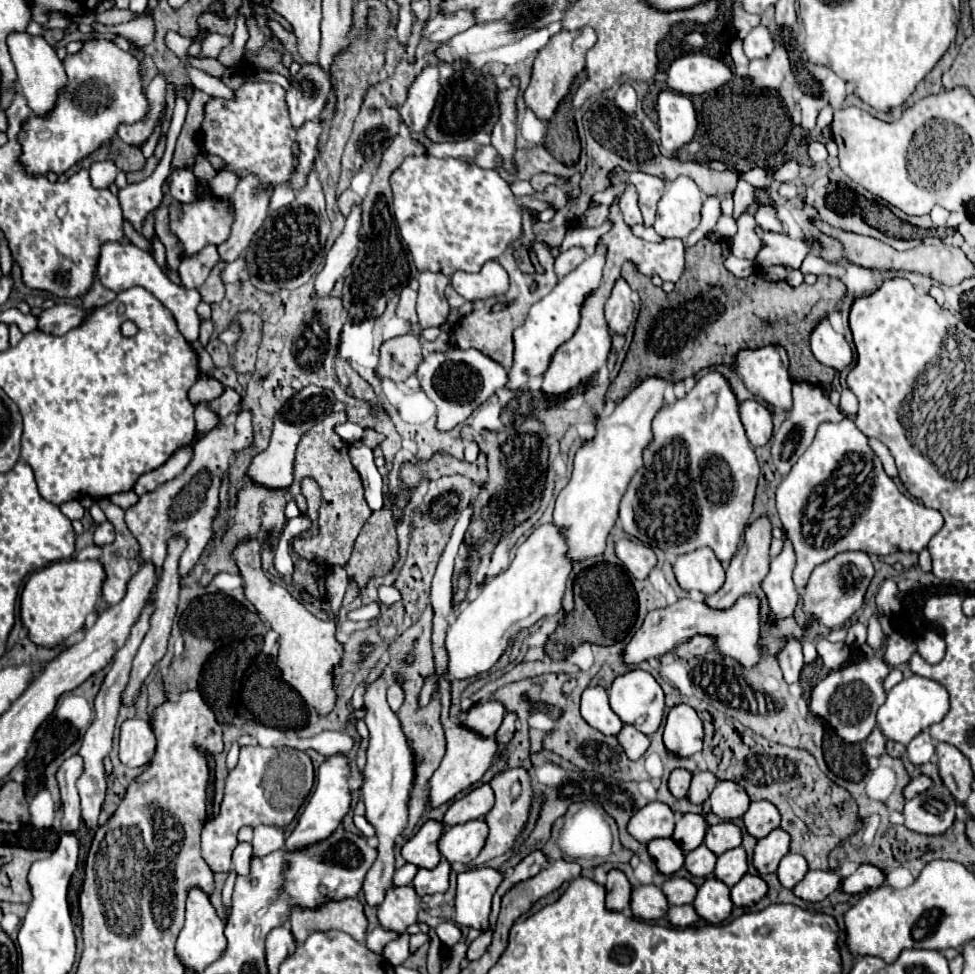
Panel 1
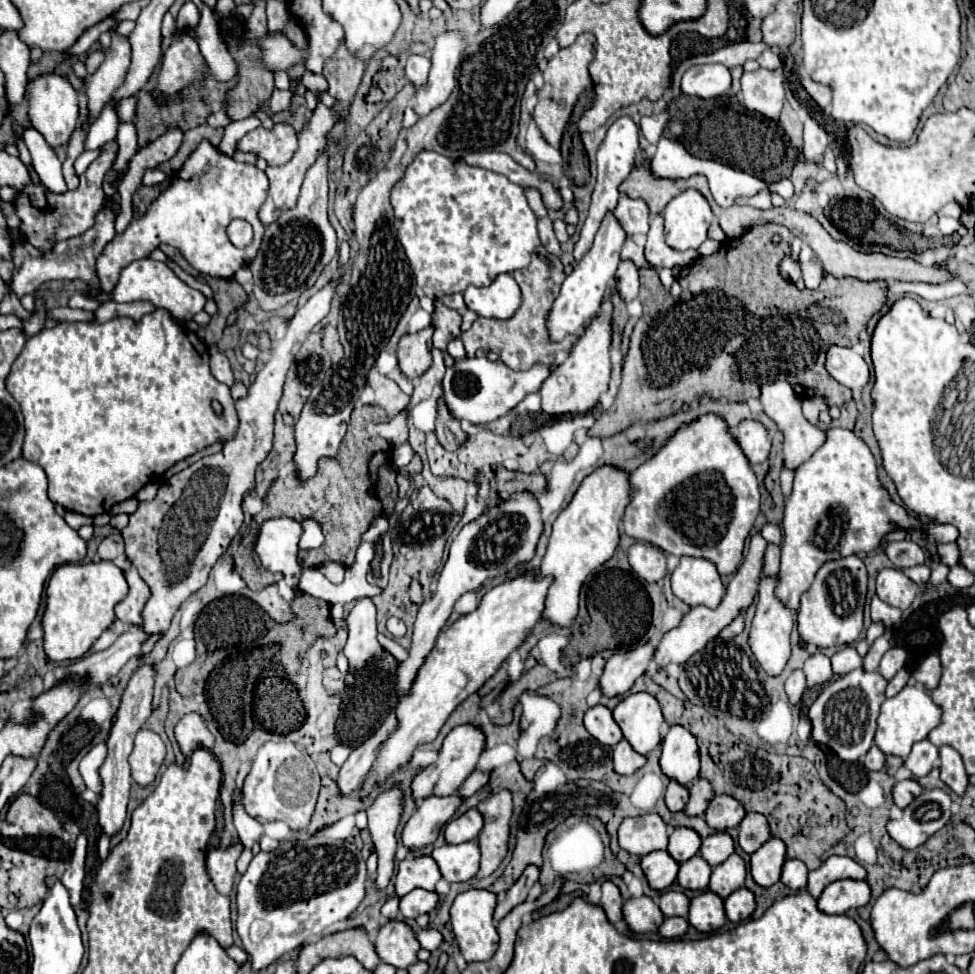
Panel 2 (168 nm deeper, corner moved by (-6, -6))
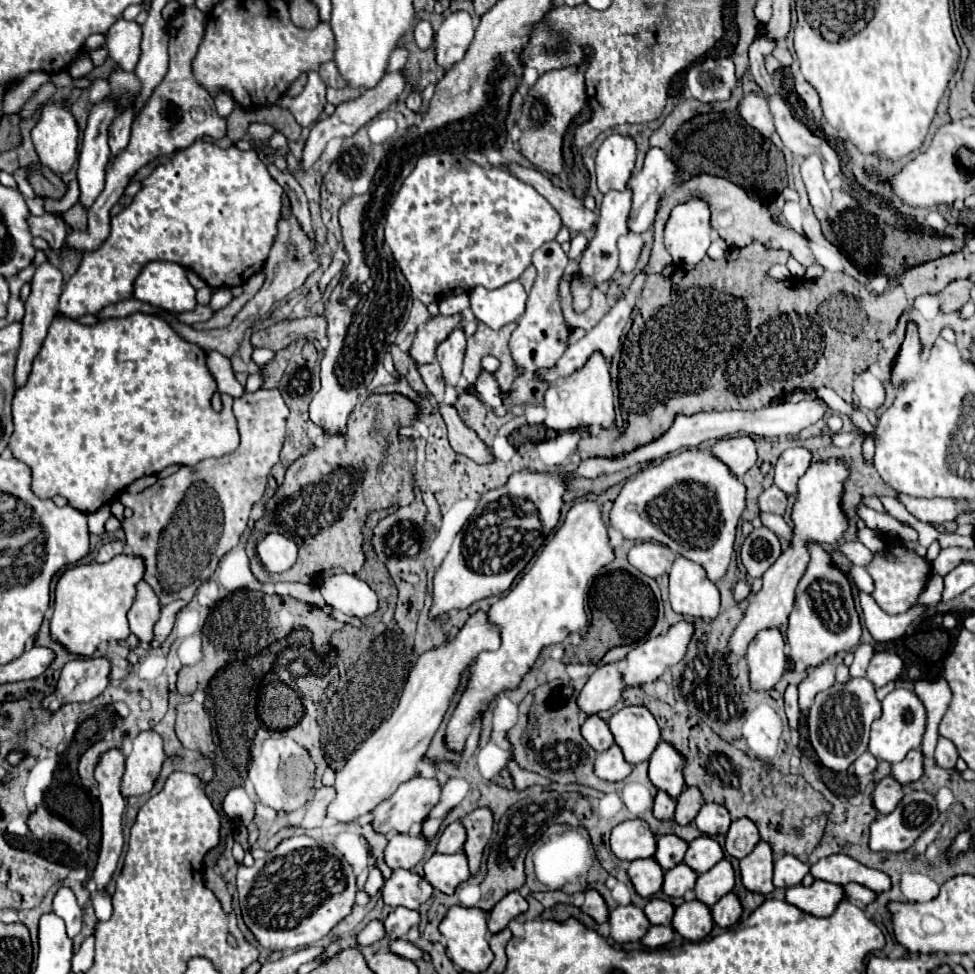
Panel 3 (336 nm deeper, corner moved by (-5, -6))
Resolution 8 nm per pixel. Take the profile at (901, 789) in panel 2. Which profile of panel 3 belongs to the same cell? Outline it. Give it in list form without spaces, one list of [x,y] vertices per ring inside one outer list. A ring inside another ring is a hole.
[[[884,777],[882,781],[878,781],[872,791],[872,805],[882,815],[892,813],[900,799],[902,799],[902,787],[892,777]]]

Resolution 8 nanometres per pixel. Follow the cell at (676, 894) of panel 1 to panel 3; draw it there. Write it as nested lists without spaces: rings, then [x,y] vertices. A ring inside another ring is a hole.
[[[650,899],[644,907],[644,915],[648,917],[650,925],[670,925],[674,907],[664,899]]]

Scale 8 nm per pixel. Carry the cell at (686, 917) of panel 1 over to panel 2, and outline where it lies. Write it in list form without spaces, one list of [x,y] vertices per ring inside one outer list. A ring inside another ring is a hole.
[[[667,917],[663,921],[663,925],[659,927],[659,933],[665,939],[675,939],[675,937],[683,937],[689,931],[689,921],[685,917]]]

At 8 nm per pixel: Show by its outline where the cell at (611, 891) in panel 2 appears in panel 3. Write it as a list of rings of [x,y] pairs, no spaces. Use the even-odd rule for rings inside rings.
[[[588,889],[588,891],[586,891],[586,899],[584,899],[584,903],[582,903],[582,911],[584,911],[586,915],[590,915],[598,925],[608,921],[608,907],[606,907],[604,899],[602,899],[594,889]]]

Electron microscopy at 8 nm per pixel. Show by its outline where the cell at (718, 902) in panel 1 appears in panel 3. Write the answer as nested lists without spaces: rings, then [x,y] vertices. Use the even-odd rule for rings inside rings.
[[[696,899],[690,903],[678,905],[672,917],[672,927],[676,933],[680,933],[688,941],[704,939],[714,927],[710,907],[706,907]]]

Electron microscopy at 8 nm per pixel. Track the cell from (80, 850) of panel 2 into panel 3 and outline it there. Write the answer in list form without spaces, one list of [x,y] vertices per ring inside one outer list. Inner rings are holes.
[[[62,887],[58,895],[54,897],[54,913],[64,919],[66,933],[70,939],[74,939],[82,929],[82,909],[76,903],[76,897],[70,889]]]

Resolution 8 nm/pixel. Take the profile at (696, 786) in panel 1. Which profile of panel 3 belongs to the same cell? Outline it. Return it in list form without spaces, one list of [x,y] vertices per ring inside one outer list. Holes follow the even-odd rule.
[[[686,787],[686,789],[680,793],[678,801],[676,801],[674,821],[676,821],[678,825],[688,825],[688,823],[692,823],[694,817],[696,817],[696,813],[700,811],[702,803],[704,803],[704,801],[702,801],[702,795],[700,795],[700,789],[696,789],[696,787]]]

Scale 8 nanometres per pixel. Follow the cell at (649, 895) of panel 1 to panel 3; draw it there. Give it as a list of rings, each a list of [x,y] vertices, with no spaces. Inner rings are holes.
[[[622,905],[610,911],[608,923],[610,923],[610,937],[620,945],[640,941],[650,927],[648,919],[644,919],[644,911],[634,905]]]

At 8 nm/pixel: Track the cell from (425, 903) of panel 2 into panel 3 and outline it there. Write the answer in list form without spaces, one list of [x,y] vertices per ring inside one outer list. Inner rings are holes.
[[[398,907],[384,921],[386,937],[390,937],[390,939],[402,939],[412,925],[418,925],[418,921],[420,921],[418,911],[408,911],[406,907]]]

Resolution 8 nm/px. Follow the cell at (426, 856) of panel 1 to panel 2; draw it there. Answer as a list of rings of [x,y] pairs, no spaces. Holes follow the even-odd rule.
[[[417,855],[411,859],[403,859],[397,869],[395,893],[399,897],[403,897],[409,891],[413,891],[415,887],[433,891],[439,879],[441,879],[441,871],[431,855]]]

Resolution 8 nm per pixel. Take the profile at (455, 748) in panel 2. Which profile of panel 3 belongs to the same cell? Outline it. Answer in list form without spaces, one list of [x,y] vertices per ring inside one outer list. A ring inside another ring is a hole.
[[[416,775],[414,779],[402,783],[398,791],[392,795],[392,799],[380,803],[372,811],[372,827],[376,833],[390,836],[392,834],[405,833],[416,835],[421,832],[424,819],[428,817],[430,809],[438,803],[440,799],[442,785],[438,779],[426,779],[422,775]]]

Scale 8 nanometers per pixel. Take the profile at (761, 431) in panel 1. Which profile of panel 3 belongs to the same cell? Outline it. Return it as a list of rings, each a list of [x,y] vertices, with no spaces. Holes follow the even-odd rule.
[[[750,437],[720,439],[710,447],[710,453],[720,459],[734,477],[742,477],[756,463],[756,445]]]

